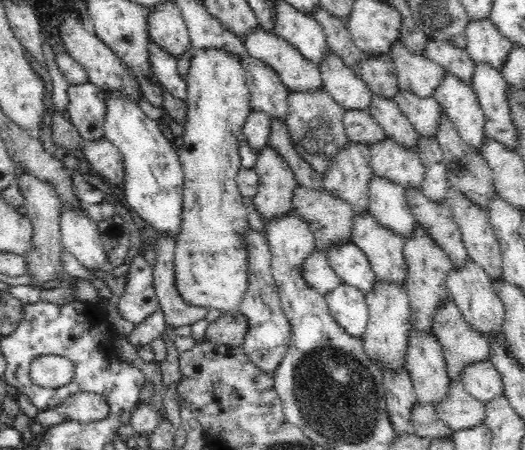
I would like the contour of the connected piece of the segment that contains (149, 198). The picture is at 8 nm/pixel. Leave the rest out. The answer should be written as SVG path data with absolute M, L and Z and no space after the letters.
M105 94L107 114L104 137L117 148L124 160L125 201L160 237L176 239L181 233L184 173L176 147L163 135L159 124L143 113L139 105L125 96Z

